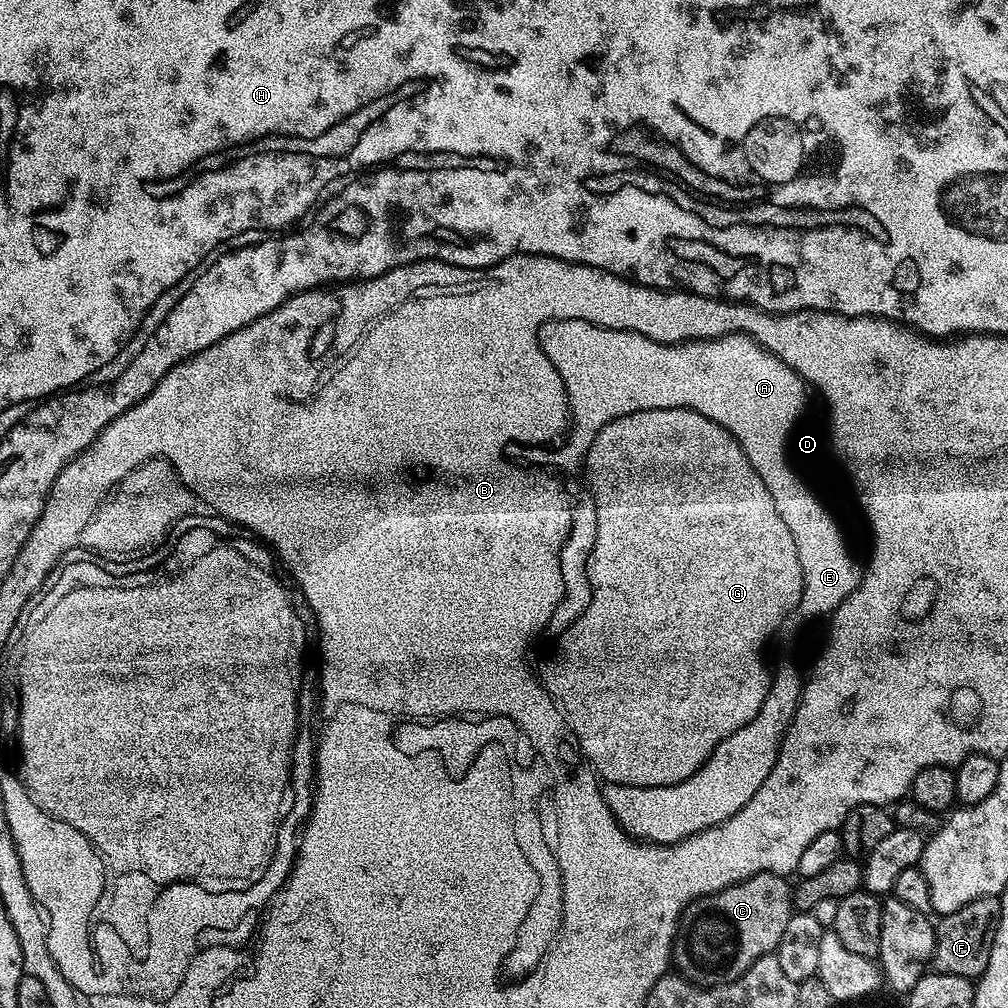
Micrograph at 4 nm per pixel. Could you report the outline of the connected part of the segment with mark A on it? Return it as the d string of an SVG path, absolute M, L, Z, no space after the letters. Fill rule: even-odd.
M548 320L538 333L540 348L550 358L552 371L558 377L559 387L568 401L572 416L573 445L580 446L591 441L604 427L626 414L655 408L689 408L702 414L716 424L722 425L740 443L754 470L770 490L782 522L794 538L798 558L802 556L851 556L853 549L846 536L836 540L820 540L820 532L812 532L812 516L792 516L788 508L788 492L792 492L792 476L784 468L784 432L788 424L796 420L796 412L802 406L800 383L792 376L792 368L772 352L767 352L757 340L748 336L720 336L717 340L690 340L683 344L654 342L637 332L617 328L603 328L585 320Z

